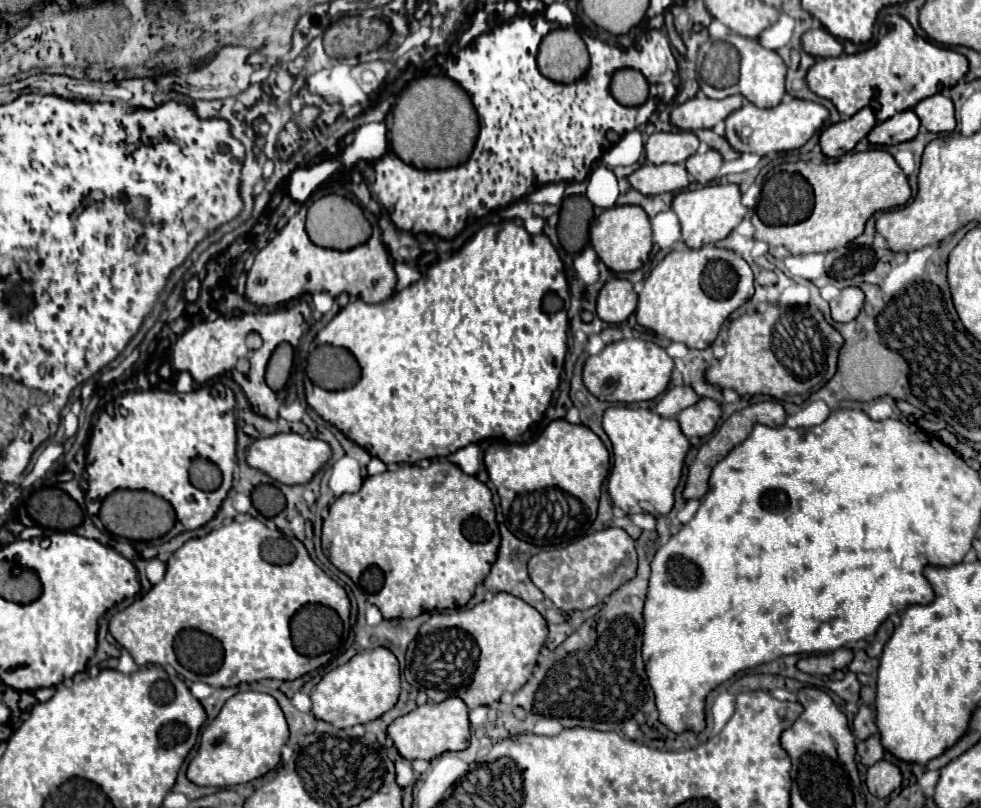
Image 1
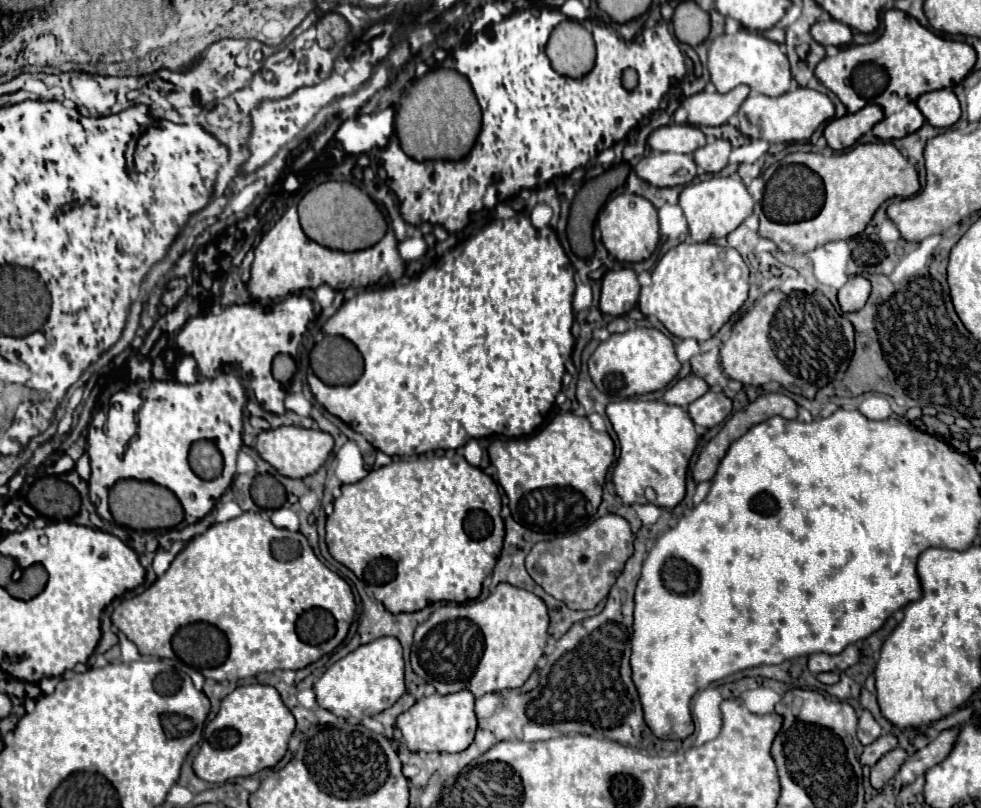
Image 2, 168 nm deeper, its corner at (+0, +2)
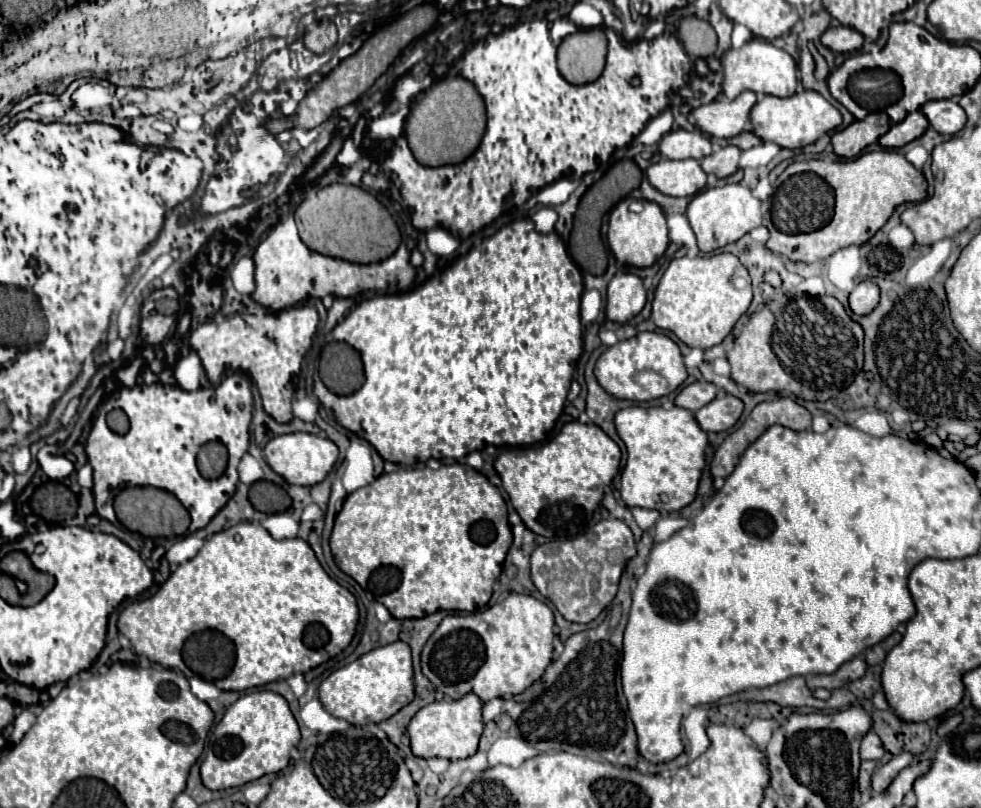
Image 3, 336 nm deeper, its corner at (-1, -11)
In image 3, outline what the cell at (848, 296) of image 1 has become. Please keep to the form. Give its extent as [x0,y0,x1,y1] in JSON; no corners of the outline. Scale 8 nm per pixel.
[849,281,879,315]

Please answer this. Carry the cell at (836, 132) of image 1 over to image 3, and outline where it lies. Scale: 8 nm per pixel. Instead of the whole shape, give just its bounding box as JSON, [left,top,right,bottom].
[831,113,891,159]

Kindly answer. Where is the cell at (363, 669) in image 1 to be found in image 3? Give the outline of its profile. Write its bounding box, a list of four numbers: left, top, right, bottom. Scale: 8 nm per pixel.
[319,641,413,725]

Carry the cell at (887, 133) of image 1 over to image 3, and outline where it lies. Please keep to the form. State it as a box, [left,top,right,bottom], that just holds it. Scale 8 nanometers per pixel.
[879,111,929,149]

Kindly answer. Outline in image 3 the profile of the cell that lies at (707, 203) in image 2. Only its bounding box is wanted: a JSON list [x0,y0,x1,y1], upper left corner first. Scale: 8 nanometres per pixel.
[687,183,761,253]

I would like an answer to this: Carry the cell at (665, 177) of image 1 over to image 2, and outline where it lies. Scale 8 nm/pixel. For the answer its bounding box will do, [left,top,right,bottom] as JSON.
[634,152,696,186]

